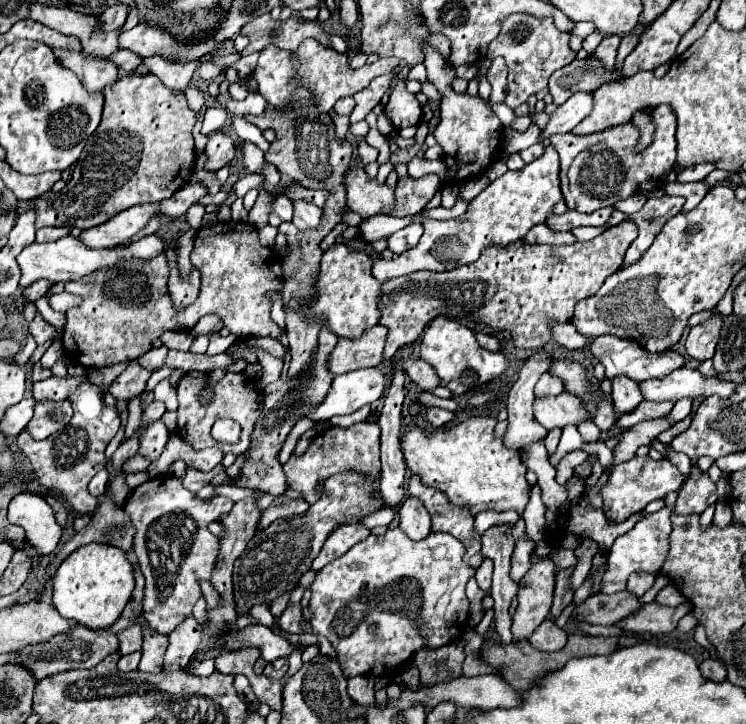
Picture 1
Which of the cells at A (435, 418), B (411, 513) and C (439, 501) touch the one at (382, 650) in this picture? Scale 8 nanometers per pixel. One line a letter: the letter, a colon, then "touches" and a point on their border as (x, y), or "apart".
A: apart
B: touches (411, 538)
C: touches (460, 542)

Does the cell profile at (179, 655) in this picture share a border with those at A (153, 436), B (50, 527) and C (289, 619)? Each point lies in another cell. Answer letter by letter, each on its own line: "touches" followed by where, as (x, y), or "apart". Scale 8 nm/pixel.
A: apart
B: apart
C: apart

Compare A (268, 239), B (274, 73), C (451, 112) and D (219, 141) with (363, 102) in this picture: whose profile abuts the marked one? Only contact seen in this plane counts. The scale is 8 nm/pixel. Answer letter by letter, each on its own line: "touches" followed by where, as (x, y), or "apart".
A: apart
B: touches (374, 77)
C: apart
D: apart

